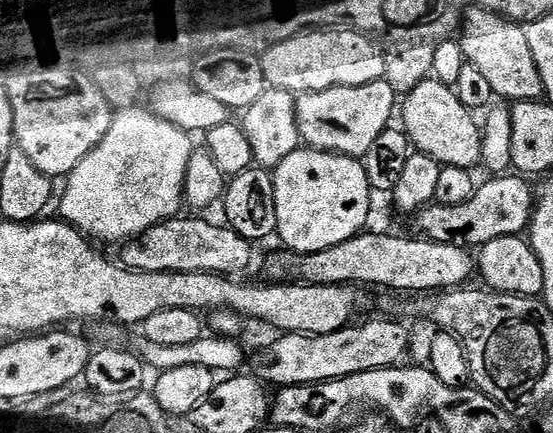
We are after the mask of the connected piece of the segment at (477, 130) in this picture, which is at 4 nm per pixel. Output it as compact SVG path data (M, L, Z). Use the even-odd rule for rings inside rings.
M426 78L421 84L417 84L417 88L413 88L413 92L409 92L401 102L401 118L403 114L402 129L411 140L412 147L420 154L428 154L433 160L437 160L439 165L456 166L457 168L465 168L471 170L480 165L482 156L482 136L481 126L477 121L476 115L472 111L467 110L465 104L461 104L456 91L450 86L441 84L436 78Z

